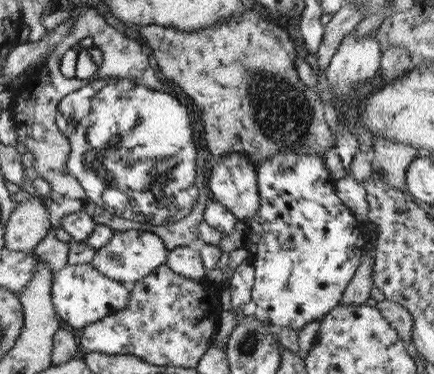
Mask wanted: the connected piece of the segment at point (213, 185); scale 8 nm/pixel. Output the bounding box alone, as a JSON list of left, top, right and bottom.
[207,153,259,219]

